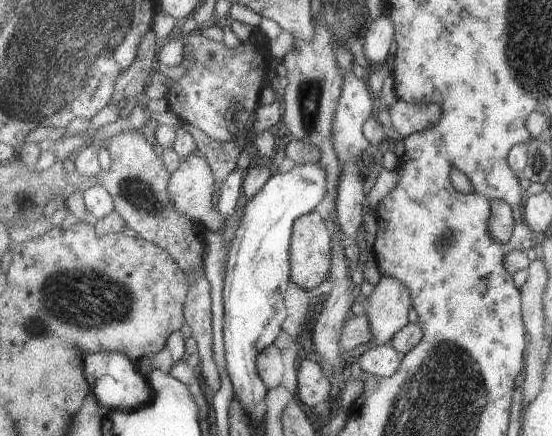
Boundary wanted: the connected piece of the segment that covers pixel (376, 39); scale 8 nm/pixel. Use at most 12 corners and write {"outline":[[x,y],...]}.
{"outline":[[390,16],[370,20],[363,53],[382,66],[395,40]]}

